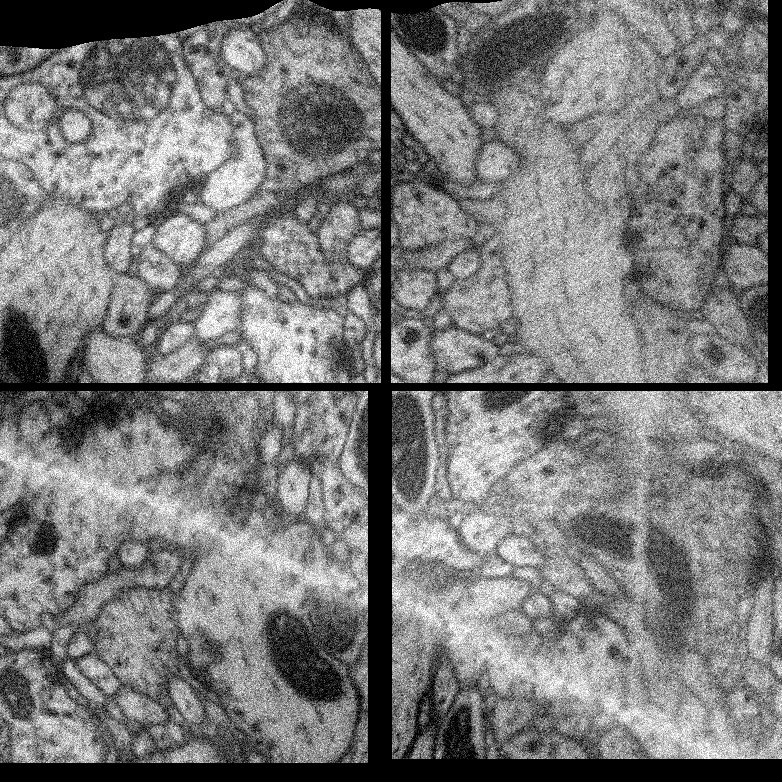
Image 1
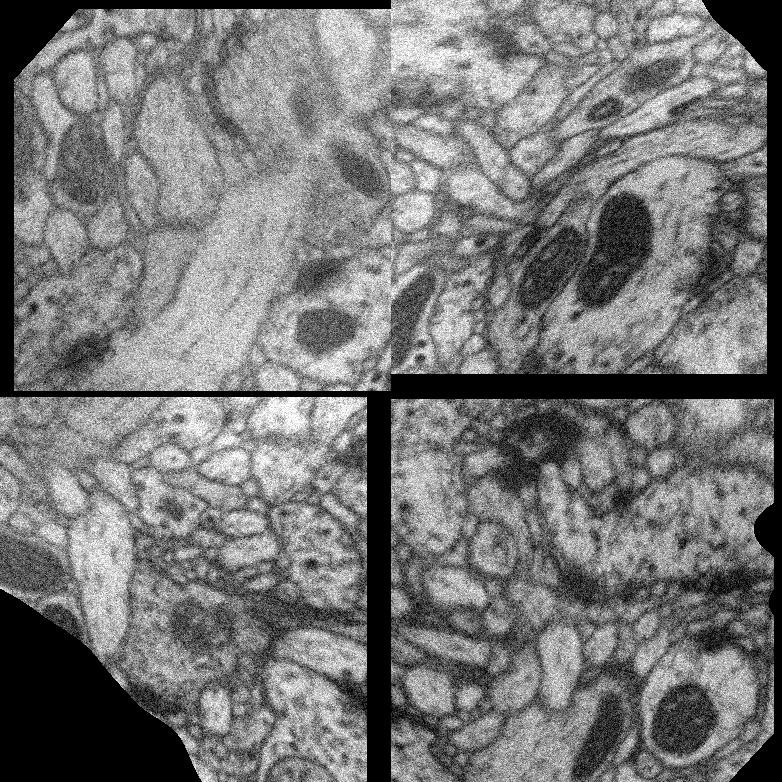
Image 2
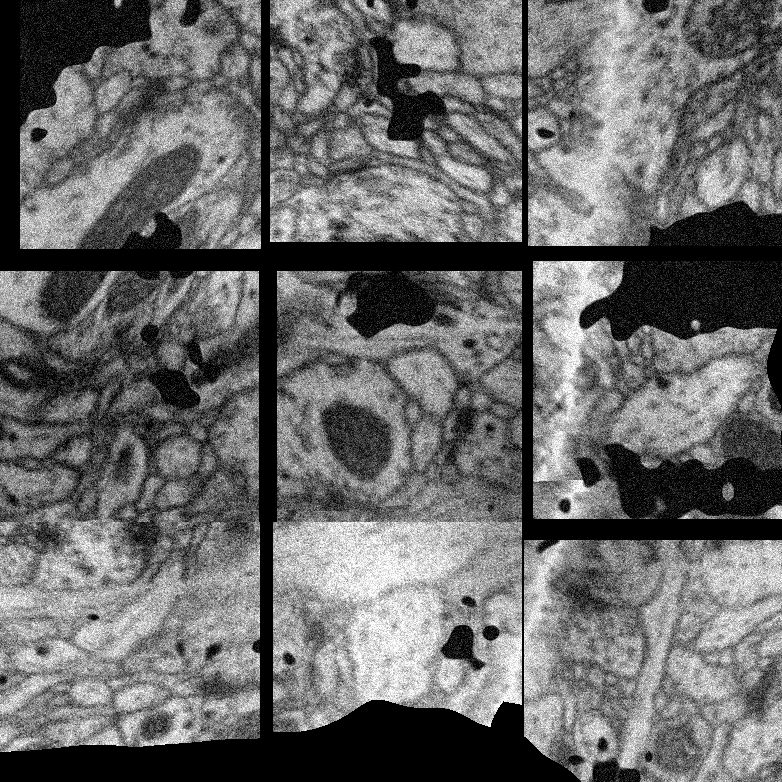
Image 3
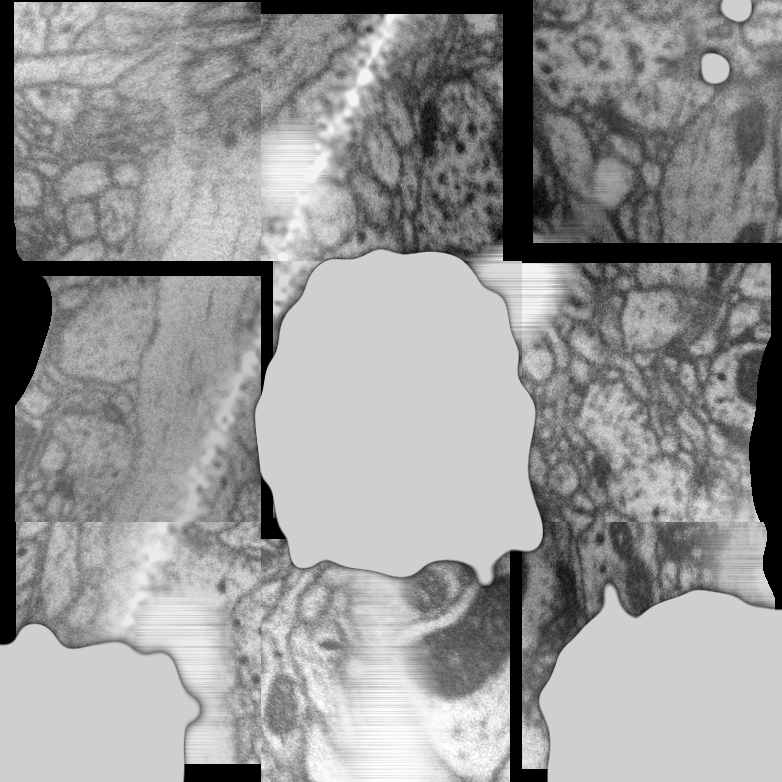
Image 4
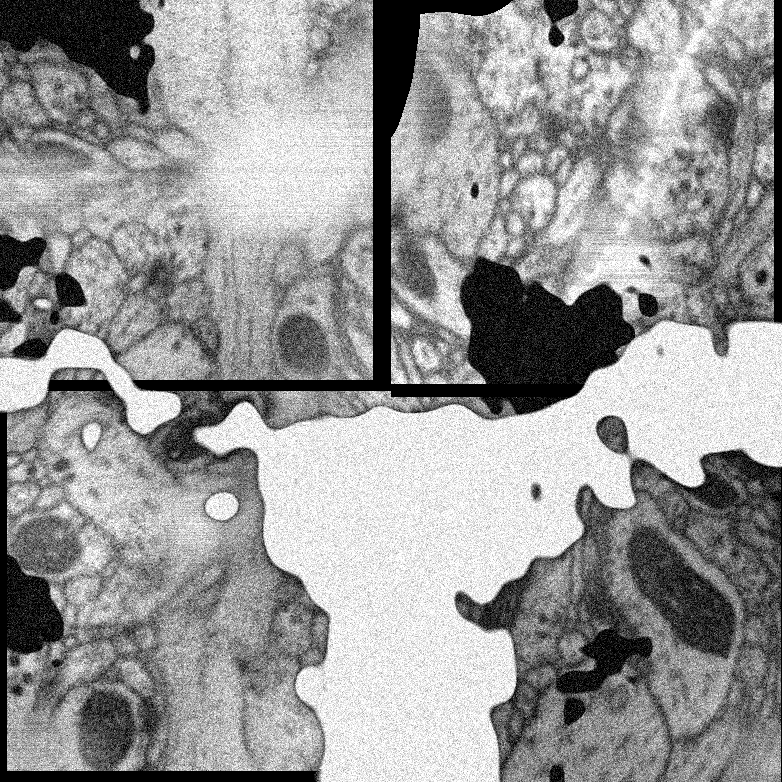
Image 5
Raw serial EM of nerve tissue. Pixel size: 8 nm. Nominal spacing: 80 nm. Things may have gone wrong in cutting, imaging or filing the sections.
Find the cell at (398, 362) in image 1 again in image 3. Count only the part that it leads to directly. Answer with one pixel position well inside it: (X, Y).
(427, 380)

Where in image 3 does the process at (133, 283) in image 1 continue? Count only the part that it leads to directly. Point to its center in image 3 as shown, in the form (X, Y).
(464, 87)

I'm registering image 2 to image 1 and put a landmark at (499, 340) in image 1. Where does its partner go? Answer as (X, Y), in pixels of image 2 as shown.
(253, 377)

